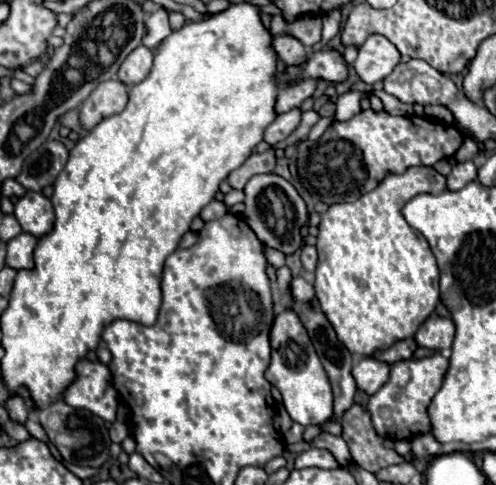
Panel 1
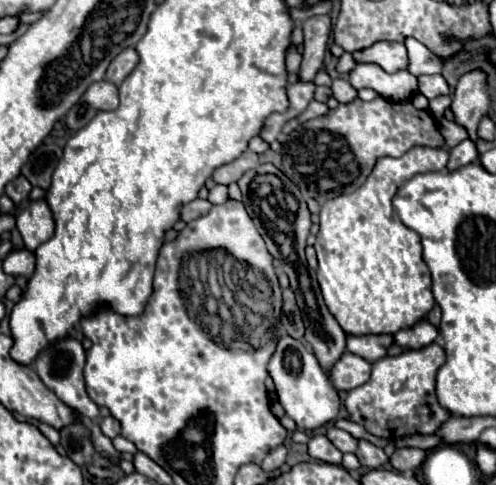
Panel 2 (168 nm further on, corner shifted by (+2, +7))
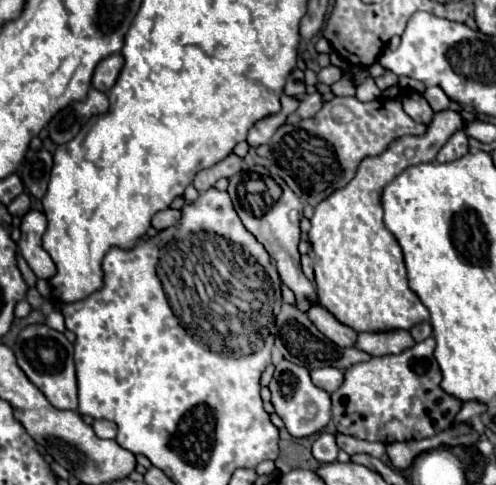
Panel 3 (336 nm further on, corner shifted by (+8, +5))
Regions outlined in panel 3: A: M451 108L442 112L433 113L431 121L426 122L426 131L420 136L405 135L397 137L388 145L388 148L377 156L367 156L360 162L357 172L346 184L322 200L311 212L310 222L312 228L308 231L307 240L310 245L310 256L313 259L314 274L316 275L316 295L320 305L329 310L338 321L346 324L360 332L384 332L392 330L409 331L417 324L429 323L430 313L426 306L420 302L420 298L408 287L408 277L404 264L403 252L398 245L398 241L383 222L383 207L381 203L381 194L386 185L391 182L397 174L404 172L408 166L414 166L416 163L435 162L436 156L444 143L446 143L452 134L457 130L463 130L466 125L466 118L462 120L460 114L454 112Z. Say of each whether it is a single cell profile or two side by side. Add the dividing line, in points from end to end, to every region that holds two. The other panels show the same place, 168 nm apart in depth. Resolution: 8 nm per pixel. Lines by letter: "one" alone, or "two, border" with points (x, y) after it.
A: one

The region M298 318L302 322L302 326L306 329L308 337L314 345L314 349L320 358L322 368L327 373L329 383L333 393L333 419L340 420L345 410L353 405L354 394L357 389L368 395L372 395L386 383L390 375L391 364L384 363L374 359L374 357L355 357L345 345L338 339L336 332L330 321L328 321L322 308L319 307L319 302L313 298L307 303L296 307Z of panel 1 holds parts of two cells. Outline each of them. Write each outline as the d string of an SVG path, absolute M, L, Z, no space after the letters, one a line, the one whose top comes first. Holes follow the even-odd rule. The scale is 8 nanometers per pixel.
M313 298L307 303L298 305L296 310L298 318L300 318L302 326L306 329L308 337L310 337L312 345L314 345L314 349L320 358L322 368L324 368L327 373L333 393L333 419L340 420L345 410L353 405L354 394L357 391L356 382L352 378L351 372L356 357L350 353L340 339L338 339L332 324L328 321L325 313L322 311L322 308L319 307L319 302L316 298Z
M356 357L352 367L352 378L356 388L372 395L389 379L391 364L374 359L374 357Z

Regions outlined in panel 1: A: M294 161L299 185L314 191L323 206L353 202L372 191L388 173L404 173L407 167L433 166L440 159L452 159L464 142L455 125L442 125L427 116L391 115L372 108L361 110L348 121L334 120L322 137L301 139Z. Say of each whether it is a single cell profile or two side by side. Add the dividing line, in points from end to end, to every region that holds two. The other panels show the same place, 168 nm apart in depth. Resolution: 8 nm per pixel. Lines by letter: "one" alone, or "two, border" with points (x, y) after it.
A: one

